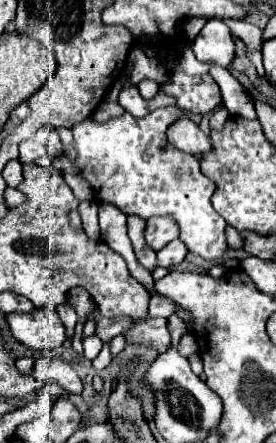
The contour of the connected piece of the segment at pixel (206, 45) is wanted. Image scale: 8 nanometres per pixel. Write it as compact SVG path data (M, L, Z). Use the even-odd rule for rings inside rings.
M209 19L195 37L193 51L199 61L213 61L219 67L227 67L235 59L235 41L225 21Z

